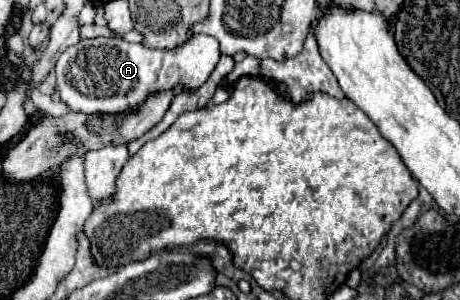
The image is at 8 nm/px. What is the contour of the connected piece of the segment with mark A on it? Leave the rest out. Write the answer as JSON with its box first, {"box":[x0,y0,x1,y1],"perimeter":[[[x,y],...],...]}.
{"box":[57,34,219,114],"perimeter":[[[195,34],[181,48],[149,50],[143,44],[131,44],[121,38],[93,38],[69,46],[57,60],[57,92],[71,108],[85,114],[119,112],[139,106],[155,90],[195,90],[219,62],[219,42],[209,34]]]}

